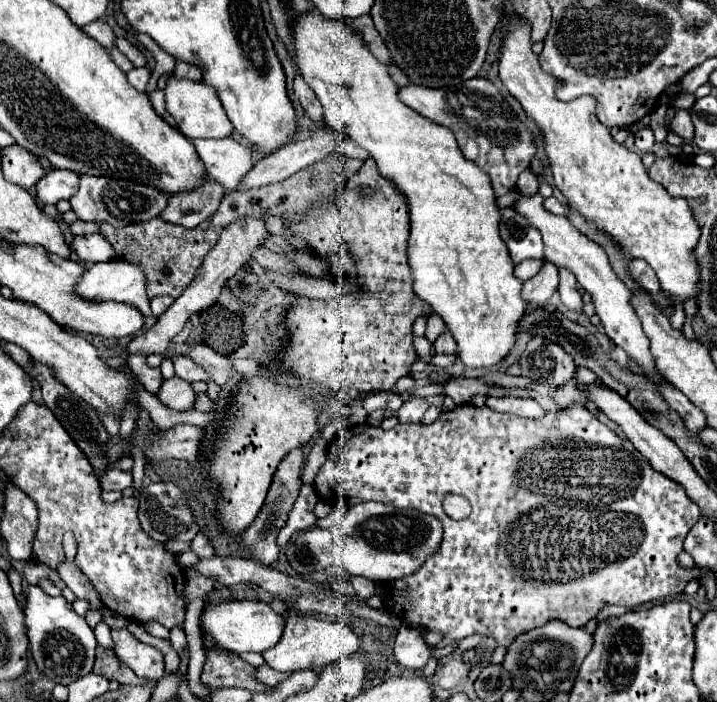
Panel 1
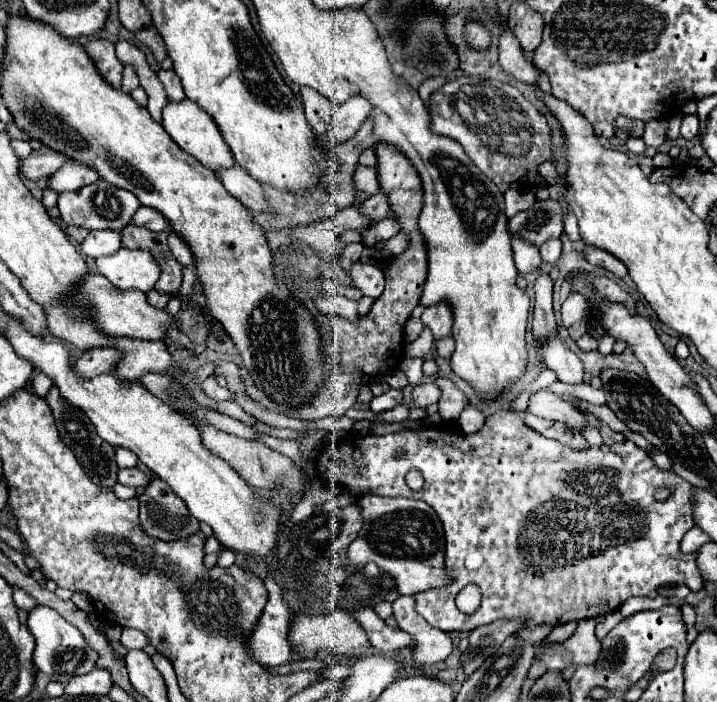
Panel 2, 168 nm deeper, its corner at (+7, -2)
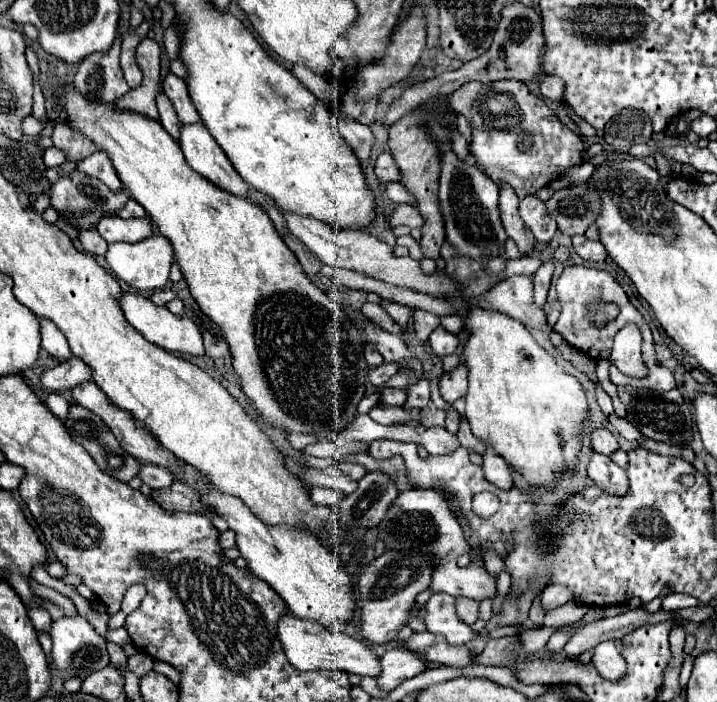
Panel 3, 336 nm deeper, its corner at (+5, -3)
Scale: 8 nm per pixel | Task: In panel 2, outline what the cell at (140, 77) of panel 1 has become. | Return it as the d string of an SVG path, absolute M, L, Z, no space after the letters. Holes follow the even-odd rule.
M125 65L125 71L123 71L123 91L125 93L131 93L133 89L139 87L139 77L137 77L137 71L131 67L131 65Z

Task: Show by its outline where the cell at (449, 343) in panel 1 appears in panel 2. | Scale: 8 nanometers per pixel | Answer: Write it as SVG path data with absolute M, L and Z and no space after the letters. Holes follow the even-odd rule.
M439 301L439 303L431 305L431 307L425 307L421 319L433 331L435 341L443 339L443 337L447 337L451 333L453 311L451 311L451 307L449 307L447 301Z

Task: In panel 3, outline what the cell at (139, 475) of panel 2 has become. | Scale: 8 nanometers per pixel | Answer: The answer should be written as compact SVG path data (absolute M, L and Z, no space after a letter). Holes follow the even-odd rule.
M143 464L139 468L137 476L141 478L143 484L151 486L153 490L155 488L167 488L167 486L173 484L173 476L167 470L163 470L161 466L153 466L153 464Z

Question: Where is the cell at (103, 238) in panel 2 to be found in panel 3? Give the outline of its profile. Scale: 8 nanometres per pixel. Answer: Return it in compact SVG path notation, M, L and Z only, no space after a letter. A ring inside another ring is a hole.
M107 216L101 218L97 224L97 232L103 236L105 242L139 242L145 240L153 234L151 222L147 222L145 218L131 218L131 220L123 220L119 216Z

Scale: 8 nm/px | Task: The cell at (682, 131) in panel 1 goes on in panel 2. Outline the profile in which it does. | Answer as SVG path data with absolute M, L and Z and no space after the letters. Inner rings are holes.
M685 115L681 123L681 137L693 139L699 135L699 117L697 115Z

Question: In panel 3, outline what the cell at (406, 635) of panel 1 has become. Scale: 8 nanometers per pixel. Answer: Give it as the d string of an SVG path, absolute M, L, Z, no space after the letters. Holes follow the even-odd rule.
M433 594L419 610L427 632L443 636L449 644L467 644L475 632L457 618L455 598L449 594Z

